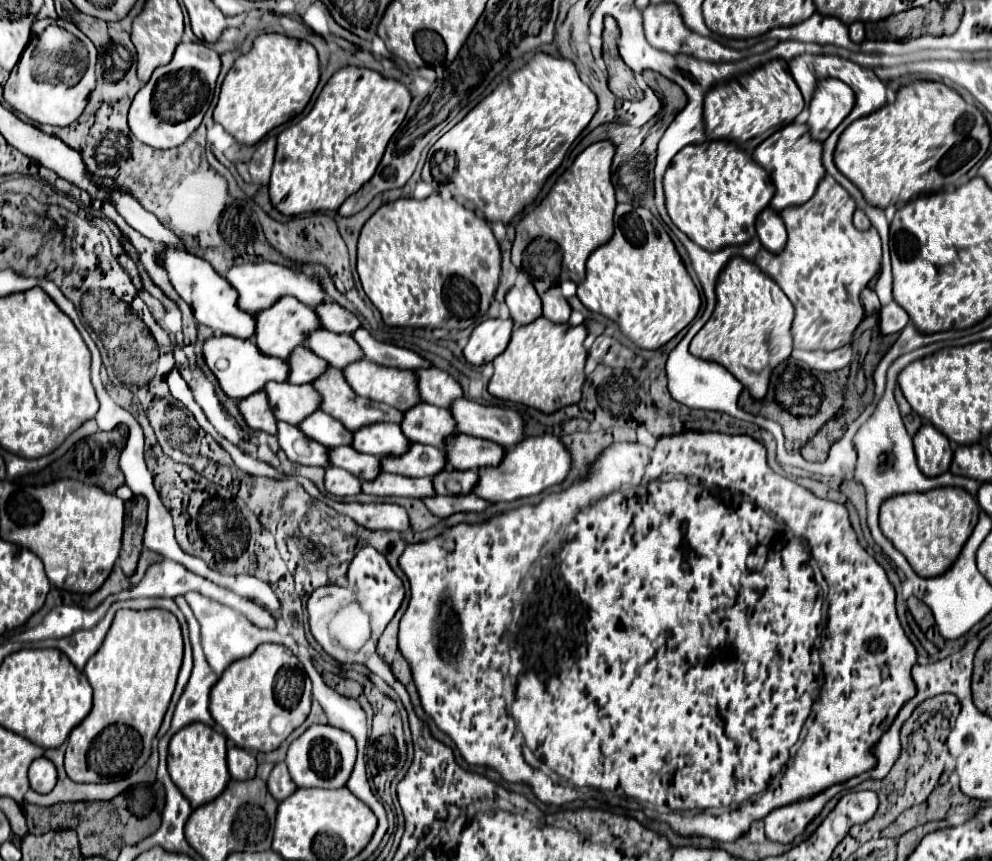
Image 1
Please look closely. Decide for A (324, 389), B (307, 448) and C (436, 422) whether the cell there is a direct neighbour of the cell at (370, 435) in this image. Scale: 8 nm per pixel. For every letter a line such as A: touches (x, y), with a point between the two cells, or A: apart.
A: touches (377, 423)
B: apart
C: touches (404, 434)

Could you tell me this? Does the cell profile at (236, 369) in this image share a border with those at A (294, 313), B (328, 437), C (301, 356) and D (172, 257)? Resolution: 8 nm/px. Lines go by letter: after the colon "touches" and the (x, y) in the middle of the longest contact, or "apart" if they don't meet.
A: touches (266, 354)
B: apart
C: touches (289, 370)
D: touches (235, 336)

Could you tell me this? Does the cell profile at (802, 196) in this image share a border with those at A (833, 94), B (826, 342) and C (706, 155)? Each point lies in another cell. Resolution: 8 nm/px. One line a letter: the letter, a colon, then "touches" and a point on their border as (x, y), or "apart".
A: touches (810, 134)
B: touches (805, 201)
C: touches (768, 173)

